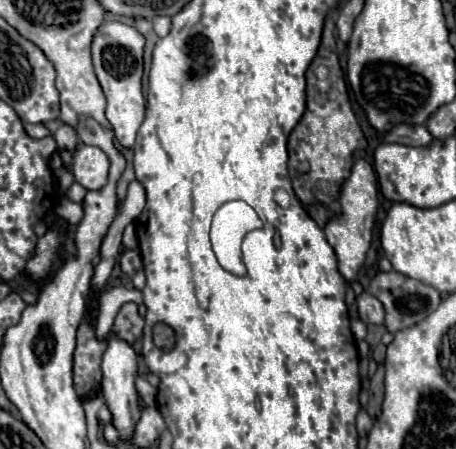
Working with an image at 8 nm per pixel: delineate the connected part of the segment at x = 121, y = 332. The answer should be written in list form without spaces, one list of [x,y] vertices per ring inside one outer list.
[[[124,303],[114,319],[110,333],[132,345],[138,337],[142,337],[142,329],[144,329],[144,319],[138,315],[136,303]]]

